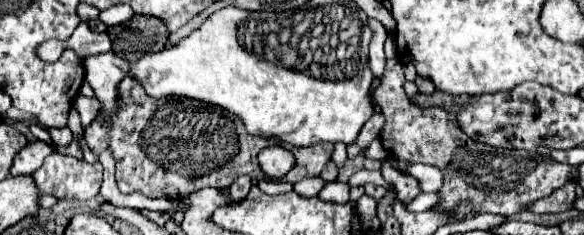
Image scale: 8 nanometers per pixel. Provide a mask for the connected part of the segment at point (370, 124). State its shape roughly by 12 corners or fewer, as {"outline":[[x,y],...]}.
{"outline":[[376,114],[362,126],[358,140],[348,146],[348,160],[370,146],[384,124]]}

